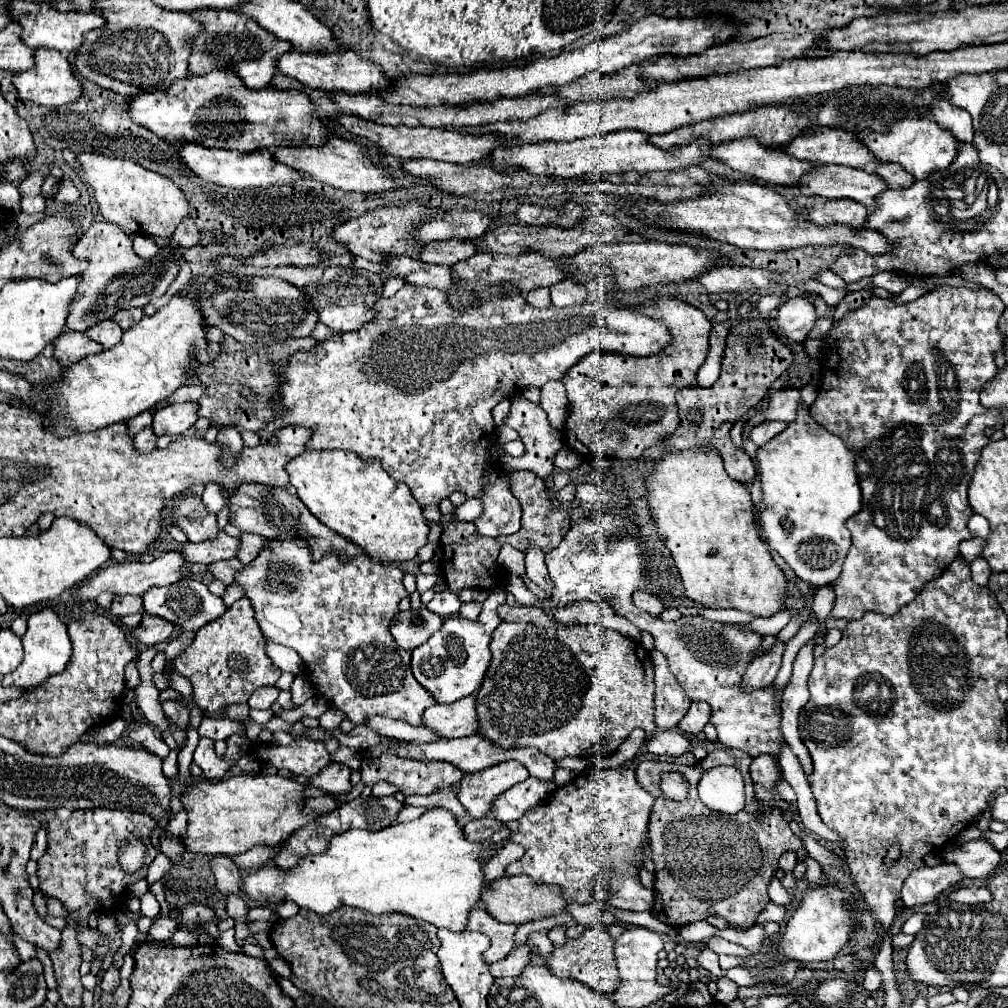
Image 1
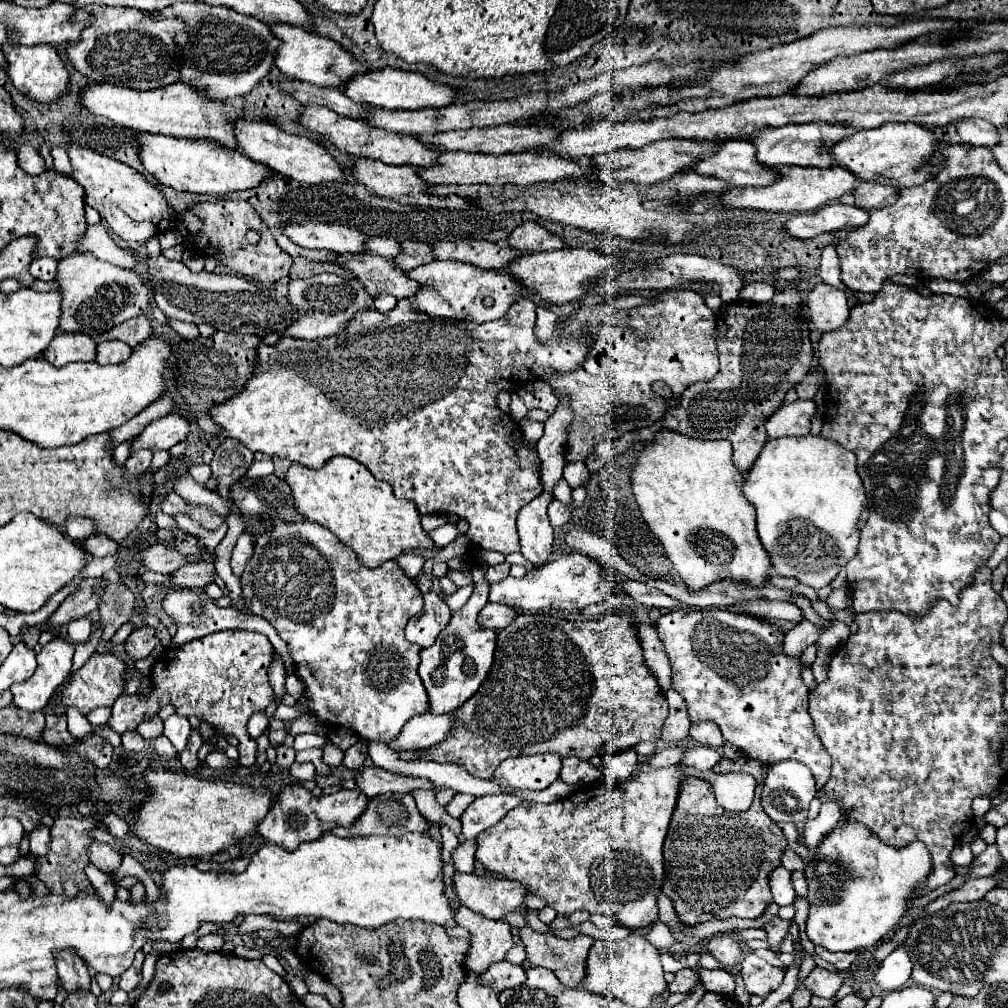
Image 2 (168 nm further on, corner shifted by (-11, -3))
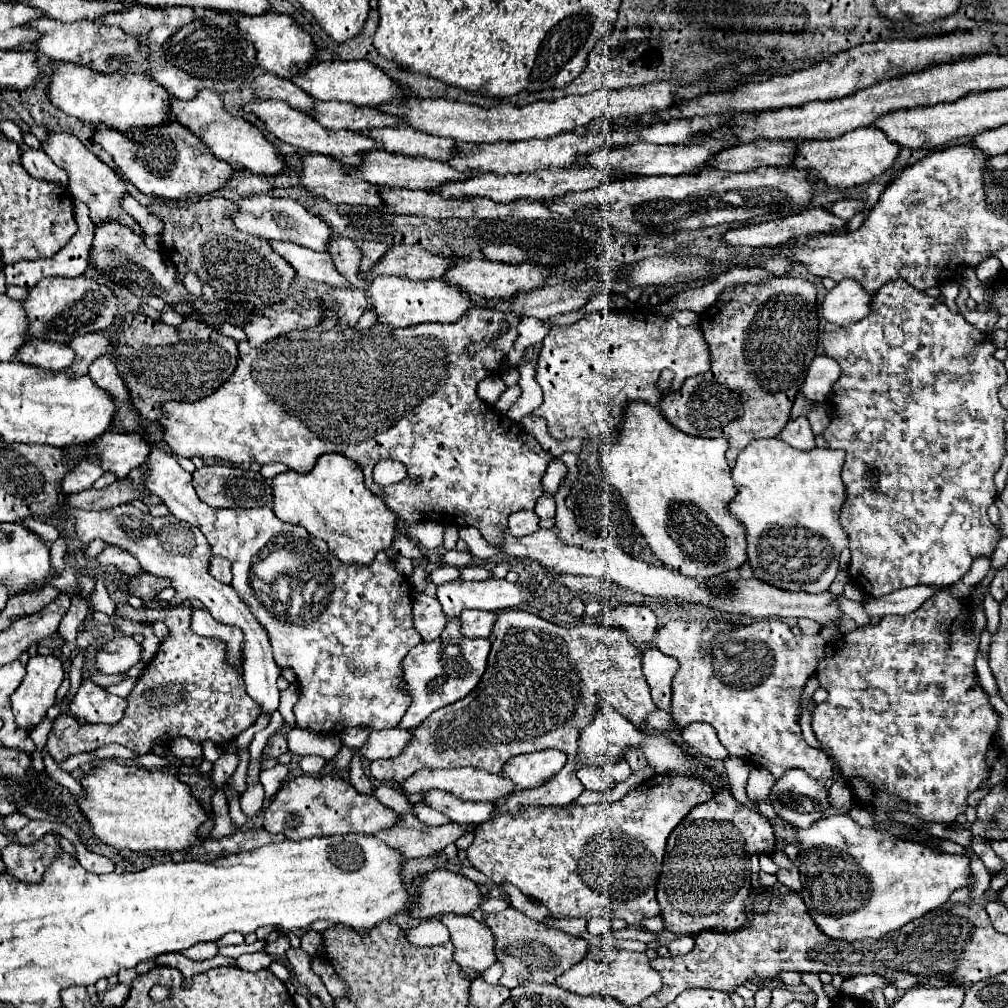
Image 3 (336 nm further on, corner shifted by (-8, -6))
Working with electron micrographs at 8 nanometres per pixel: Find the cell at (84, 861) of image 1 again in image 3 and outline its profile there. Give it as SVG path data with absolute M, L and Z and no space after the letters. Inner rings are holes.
M48 832L42 840L22 846L22 844L8 844L2 848L2 860L6 864L6 872L24 880L24 882L40 882L46 866L58 856L60 844L56 834Z

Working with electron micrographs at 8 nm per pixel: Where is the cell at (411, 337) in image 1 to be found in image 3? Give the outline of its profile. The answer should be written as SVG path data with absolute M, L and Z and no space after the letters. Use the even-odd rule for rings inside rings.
M470 308L462 320L454 322L454 324L420 324L420 326L412 326L412 328L398 328L394 330L392 326L372 326L370 330L342 330L342 326L334 326L328 332L310 332L310 330L294 330L282 336L272 338L270 342L262 344L260 348L250 348L248 342L238 342L238 364L236 370L232 372L232 376L220 384L218 390L214 390L212 394L208 394L206 398L200 398L196 402L160 402L162 414L164 418L158 420L158 424L162 426L162 442L170 446L170 452L174 456L182 456L182 458L220 458L238 466L250 464L250 462L258 462L258 464L270 464L270 462L282 462L286 466L290 466L292 470L306 474L308 470L312 470L312 466L316 464L316 460L322 454L328 452L338 452L344 454L348 458L352 458L364 472L364 484L366 488L380 496L386 504L388 510L392 510L400 520L404 520L406 524L414 524L414 522L438 522L442 526L474 526L480 530L480 534L486 538L488 544L494 546L494 542L502 542L502 534L498 534L498 530L506 530L508 528L508 516L512 512L518 510L534 510L538 498L542 496L542 476L548 468L548 464L554 460L554 456L550 452L546 452L540 442L526 434L524 428L520 428L516 422L512 420L500 420L500 412L493 410L490 406L486 406L486 402L482 402L476 394L476 386L484 376L490 374L500 374L498 372L498 358L506 358L506 354L512 350L514 340L518 338L516 326L518 326L520 318L514 318L512 314L494 314L492 310L486 308ZM508 320L508 332L502 334L502 338L498 338L498 342L494 342L494 346L498 346L500 350L494 350L494 346L490 346L490 350L482 350L482 354L478 354L478 358L470 358L470 354L466 354L466 346L470 342L480 342L482 338L490 338L490 334L500 332L502 324ZM384 458L392 458L398 460L402 464L406 464L408 468L408 478L392 484L392 486L378 486L372 480L372 468L384 460Z

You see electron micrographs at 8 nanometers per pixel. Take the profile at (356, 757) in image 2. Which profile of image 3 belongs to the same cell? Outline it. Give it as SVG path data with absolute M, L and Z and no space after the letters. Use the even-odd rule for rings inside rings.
M354 754L352 762L350 762L350 784L358 792L364 792L364 794L372 794L374 792L374 786L370 782L370 778L364 774L364 768L362 768L362 762L360 762L360 754Z

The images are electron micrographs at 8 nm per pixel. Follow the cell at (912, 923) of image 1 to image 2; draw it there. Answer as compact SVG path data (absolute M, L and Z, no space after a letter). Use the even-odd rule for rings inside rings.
M901 943L899 947L895 947L895 951L891 955L887 955L881 961L873 979L881 989L899 989L909 981L911 969L913 969L911 949L909 949L909 945Z

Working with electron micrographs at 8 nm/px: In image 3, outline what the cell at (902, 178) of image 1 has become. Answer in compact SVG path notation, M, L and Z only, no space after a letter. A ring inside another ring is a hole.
M838 200L832 204L830 212L848 222L848 220L852 220L854 214L866 214L866 206L862 200Z

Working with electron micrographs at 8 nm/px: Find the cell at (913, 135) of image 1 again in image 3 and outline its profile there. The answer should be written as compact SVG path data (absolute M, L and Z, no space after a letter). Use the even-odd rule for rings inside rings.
M874 126L856 128L852 132L846 132L832 140L804 140L798 142L796 158L792 160L792 168L804 168L808 170L808 180L818 182L824 180L826 186L838 186L838 188L852 188L870 182L872 178L880 176L884 170L888 170L896 156L900 152L900 146L894 146L886 134L882 134Z

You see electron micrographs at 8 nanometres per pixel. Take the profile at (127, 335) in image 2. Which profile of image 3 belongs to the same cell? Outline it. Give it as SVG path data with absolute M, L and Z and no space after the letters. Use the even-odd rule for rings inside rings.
M94 332L94 334L84 334L84 336L78 336L74 340L68 342L68 346L76 352L76 360L72 362L70 370L74 376L82 376L86 374L88 366L102 354L108 352L112 344L112 338L108 334L102 334L102 332Z

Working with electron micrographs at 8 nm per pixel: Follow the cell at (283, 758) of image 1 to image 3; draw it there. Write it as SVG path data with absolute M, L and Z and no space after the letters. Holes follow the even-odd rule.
M304 756L300 760L300 768L306 772L306 774L318 774L326 768L326 760L320 758L320 756Z

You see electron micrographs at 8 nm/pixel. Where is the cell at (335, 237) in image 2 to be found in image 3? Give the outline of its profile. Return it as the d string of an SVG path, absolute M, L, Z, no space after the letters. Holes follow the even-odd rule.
M248 196L240 198L236 202L236 212L230 216L238 230L248 232L252 236L260 236L266 240L282 240L282 242L294 242L302 244L312 250L326 252L326 242L332 236L332 230L322 222L318 216L308 212L304 206L300 206L294 200L288 198L270 198L270 196Z

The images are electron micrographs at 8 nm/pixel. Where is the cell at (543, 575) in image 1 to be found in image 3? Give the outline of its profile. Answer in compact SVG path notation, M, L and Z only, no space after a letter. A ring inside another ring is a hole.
M528 510L528 512L514 512L508 516L508 530L510 534L514 536L526 536L526 534L532 534L536 532L540 526L538 526L538 516Z

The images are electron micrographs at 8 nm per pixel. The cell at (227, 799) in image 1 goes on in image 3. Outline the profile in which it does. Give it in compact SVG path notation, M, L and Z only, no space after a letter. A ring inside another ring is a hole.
M102 760L94 764L88 774L82 774L78 782L84 790L84 796L76 800L78 810L90 822L92 834L114 848L184 852L202 842L196 830L212 818L190 794L190 788L184 782L162 770L146 770L136 764Z

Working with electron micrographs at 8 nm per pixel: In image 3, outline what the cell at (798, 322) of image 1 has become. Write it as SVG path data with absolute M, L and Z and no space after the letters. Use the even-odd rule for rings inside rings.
M840 280L824 298L822 314L828 322L848 326L870 314L872 294L866 292L856 280Z

